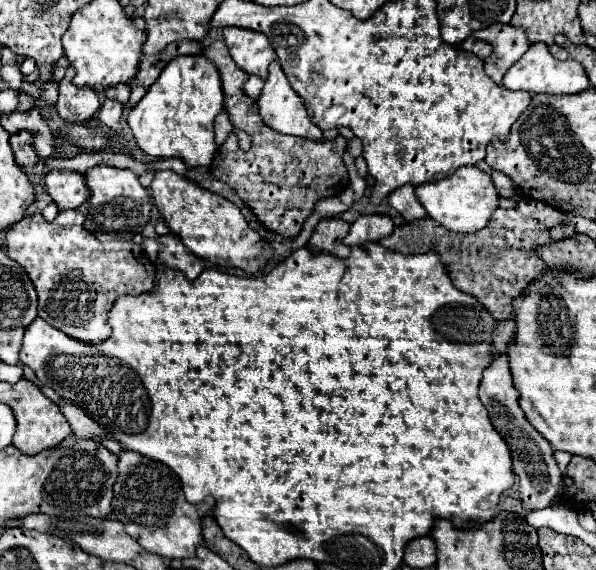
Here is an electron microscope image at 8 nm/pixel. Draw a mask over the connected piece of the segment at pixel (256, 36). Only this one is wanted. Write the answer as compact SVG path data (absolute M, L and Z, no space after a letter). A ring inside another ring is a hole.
M223 28L229 52L239 68L249 74L267 78L267 66L275 60L275 50L271 48L267 36L247 28Z

